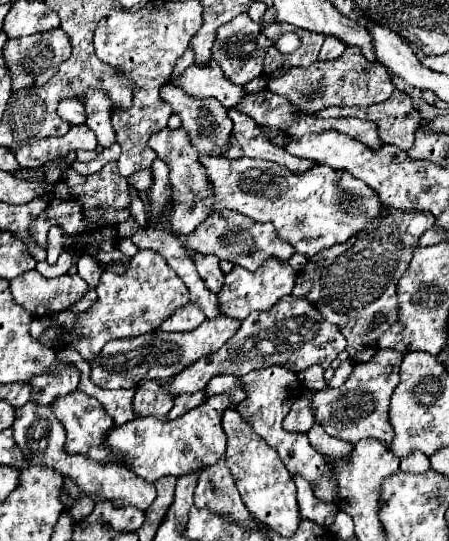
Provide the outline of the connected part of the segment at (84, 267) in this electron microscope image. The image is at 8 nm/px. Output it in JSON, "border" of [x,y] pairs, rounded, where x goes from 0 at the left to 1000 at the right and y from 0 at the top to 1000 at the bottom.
{"border":[[[185,468],[171,484],[174,508],[198,527],[200,534],[212,534],[229,505],[227,495],[212,479],[196,468]]]}

